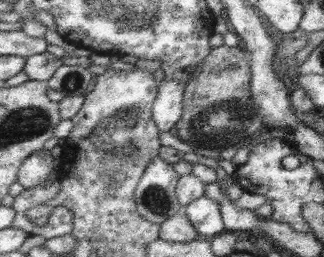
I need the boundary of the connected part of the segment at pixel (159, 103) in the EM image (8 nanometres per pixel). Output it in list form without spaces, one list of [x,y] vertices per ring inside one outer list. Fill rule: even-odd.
[[[165,78],[157,83],[151,118],[159,133],[172,132],[175,121],[179,120],[182,114],[184,86],[178,81]]]

